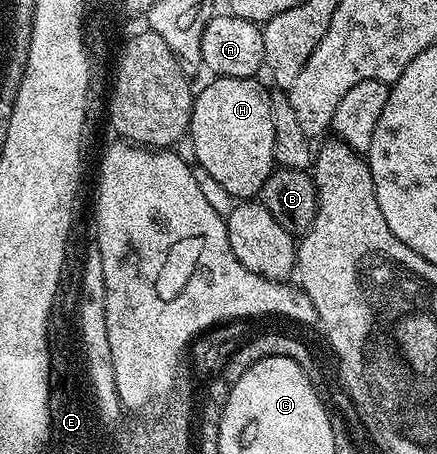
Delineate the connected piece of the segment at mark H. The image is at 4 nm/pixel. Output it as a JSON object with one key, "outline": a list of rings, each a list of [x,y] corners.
{"outline":[[[214,77],[211,83],[194,96],[194,108],[190,114],[192,145],[196,145],[197,166],[203,167],[235,200],[250,201],[261,192],[264,181],[268,181],[276,164],[273,157],[273,123],[269,90],[258,84],[257,78],[237,79],[236,77]]]}

